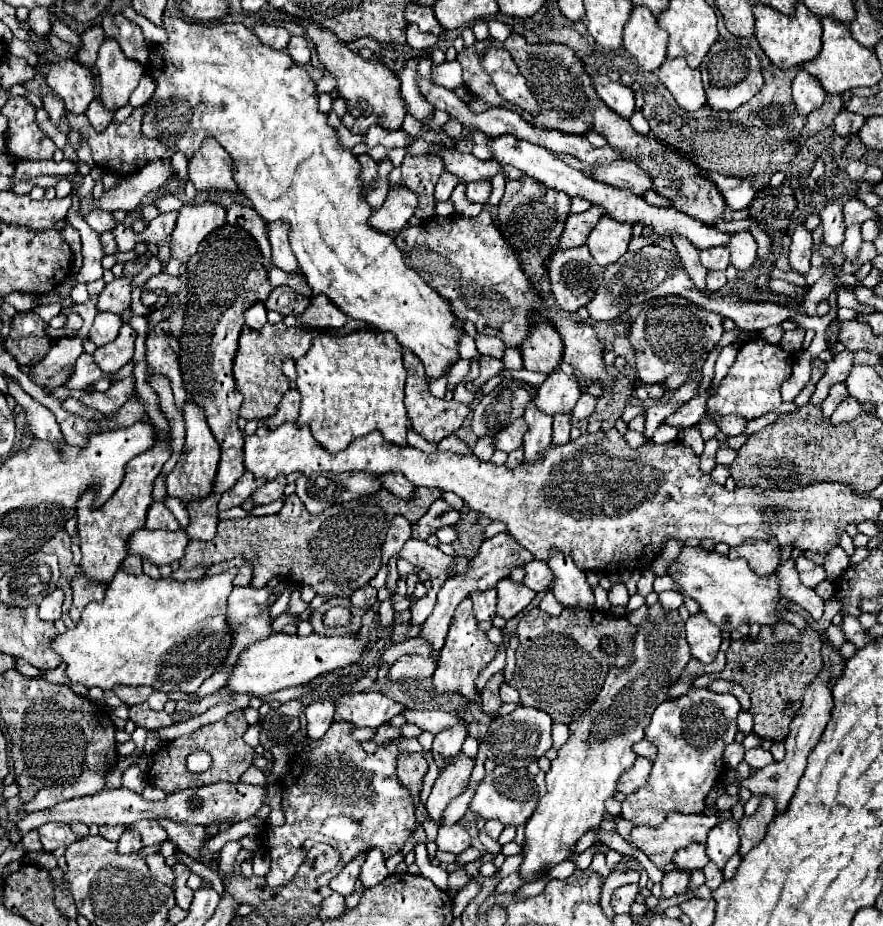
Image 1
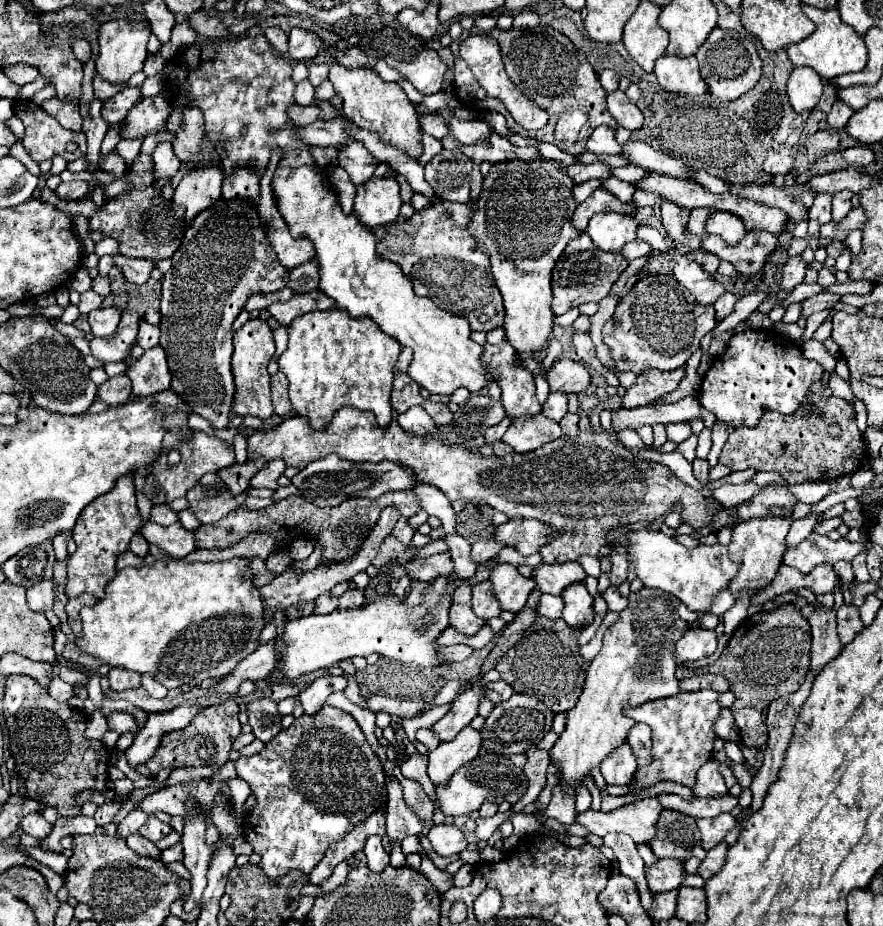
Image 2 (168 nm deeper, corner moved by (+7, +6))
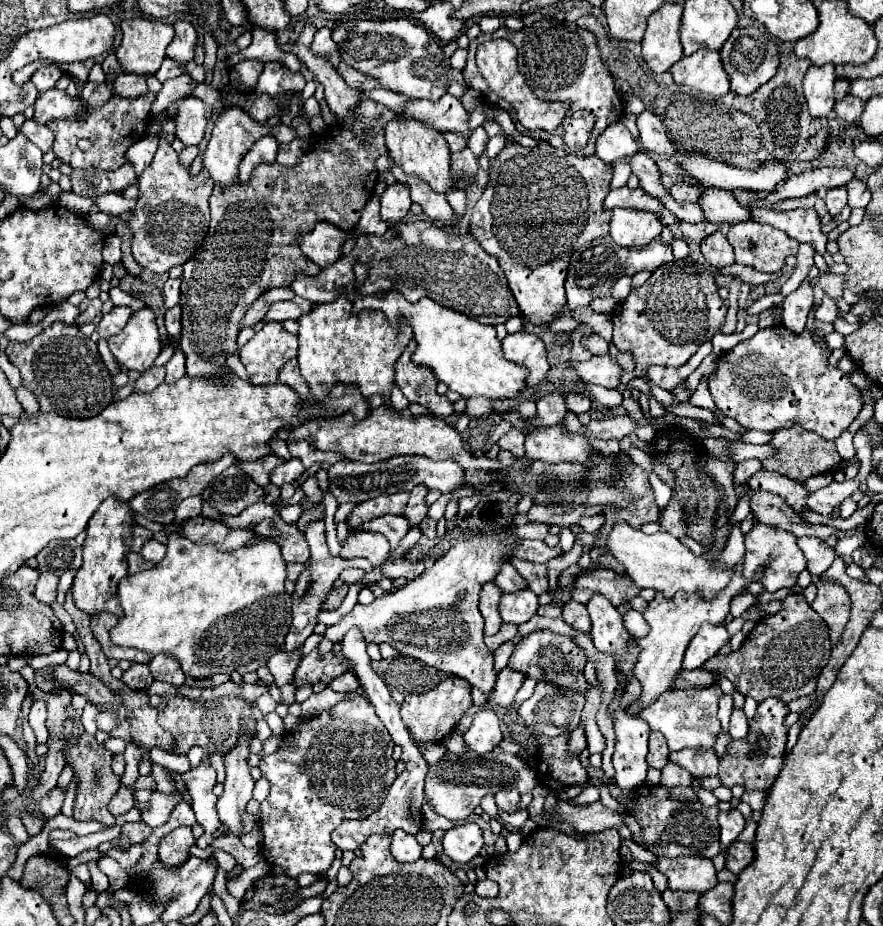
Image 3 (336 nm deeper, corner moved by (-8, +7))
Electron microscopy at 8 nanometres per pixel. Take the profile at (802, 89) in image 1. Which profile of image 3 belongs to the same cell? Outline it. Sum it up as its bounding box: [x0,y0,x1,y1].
[803,64,835,118]

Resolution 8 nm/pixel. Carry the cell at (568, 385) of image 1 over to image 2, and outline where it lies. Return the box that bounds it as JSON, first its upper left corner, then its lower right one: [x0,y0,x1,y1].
[546,359,592,393]

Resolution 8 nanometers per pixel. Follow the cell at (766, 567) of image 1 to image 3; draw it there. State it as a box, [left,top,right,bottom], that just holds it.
[743,522,807,592]

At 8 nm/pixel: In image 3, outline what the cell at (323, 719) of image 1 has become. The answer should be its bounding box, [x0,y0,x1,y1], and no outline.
[329,670,361,692]

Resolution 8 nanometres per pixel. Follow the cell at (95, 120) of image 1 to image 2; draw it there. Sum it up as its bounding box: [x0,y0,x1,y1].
[102,87,140,125]

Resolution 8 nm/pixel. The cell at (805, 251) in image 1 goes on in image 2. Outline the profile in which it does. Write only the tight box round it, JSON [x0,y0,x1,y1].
[782,255,806,289]

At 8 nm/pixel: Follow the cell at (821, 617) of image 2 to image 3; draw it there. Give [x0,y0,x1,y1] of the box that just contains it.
[811,582,851,644]

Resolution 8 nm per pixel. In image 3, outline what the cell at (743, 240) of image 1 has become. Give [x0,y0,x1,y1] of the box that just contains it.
[699,188,751,224]

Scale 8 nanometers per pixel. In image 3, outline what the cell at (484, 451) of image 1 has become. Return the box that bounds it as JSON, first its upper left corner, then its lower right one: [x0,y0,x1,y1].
[527,394,567,428]

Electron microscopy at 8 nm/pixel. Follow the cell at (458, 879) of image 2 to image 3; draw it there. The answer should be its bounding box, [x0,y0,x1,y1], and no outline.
[475,880,499,898]

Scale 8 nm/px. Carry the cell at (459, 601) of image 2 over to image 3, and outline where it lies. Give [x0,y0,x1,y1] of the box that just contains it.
[479,582,503,636]

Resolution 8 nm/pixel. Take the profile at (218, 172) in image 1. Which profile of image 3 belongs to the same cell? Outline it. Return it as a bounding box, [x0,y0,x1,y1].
[175,96,211,146]

